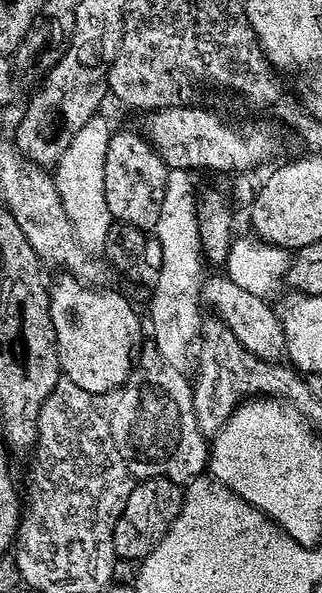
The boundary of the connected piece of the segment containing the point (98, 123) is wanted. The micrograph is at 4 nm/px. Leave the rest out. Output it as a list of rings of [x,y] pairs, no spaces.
[[[98,113],[93,119],[87,121],[79,129],[79,133],[75,133],[75,137],[69,142],[67,149],[55,164],[55,182],[61,204],[63,209],[67,209],[67,217],[75,229],[75,237],[90,253],[100,252],[104,248],[107,241],[107,229],[115,221],[112,213],[107,209],[107,197],[103,189],[103,161],[107,161],[107,145],[111,134],[111,126],[109,127],[108,121],[103,116],[104,114]]]

